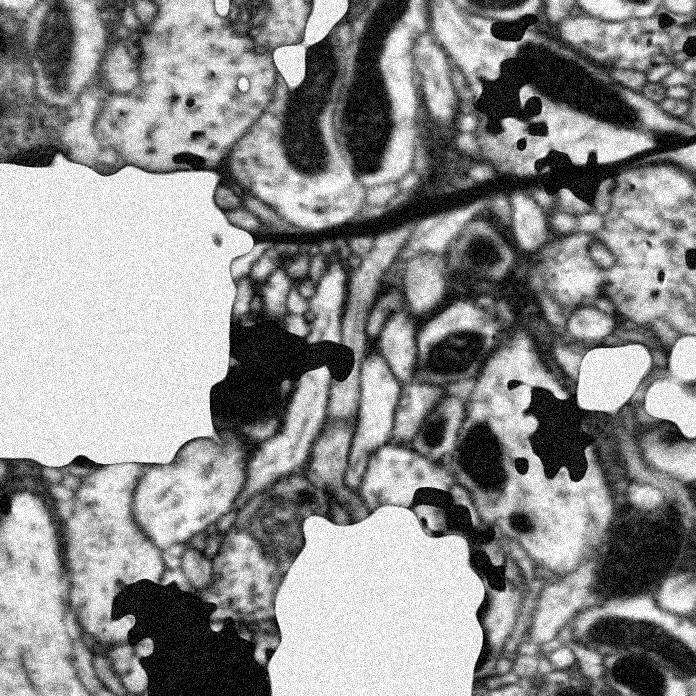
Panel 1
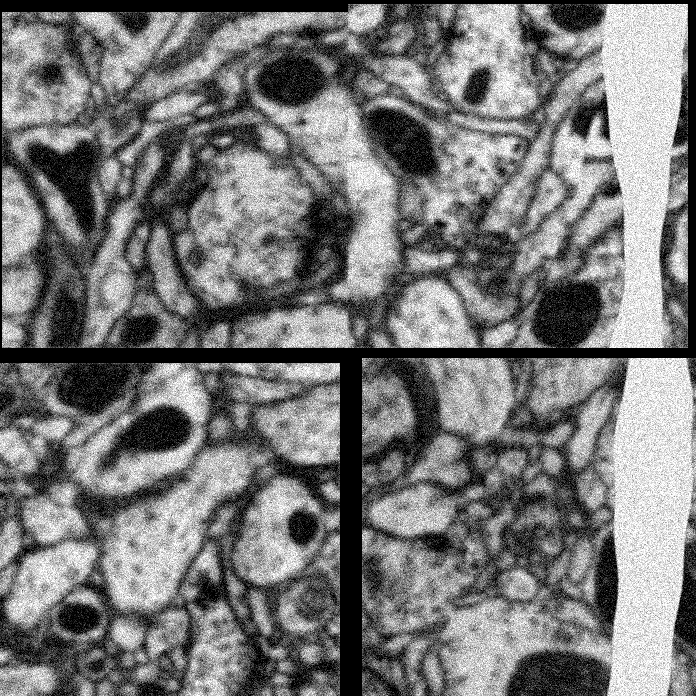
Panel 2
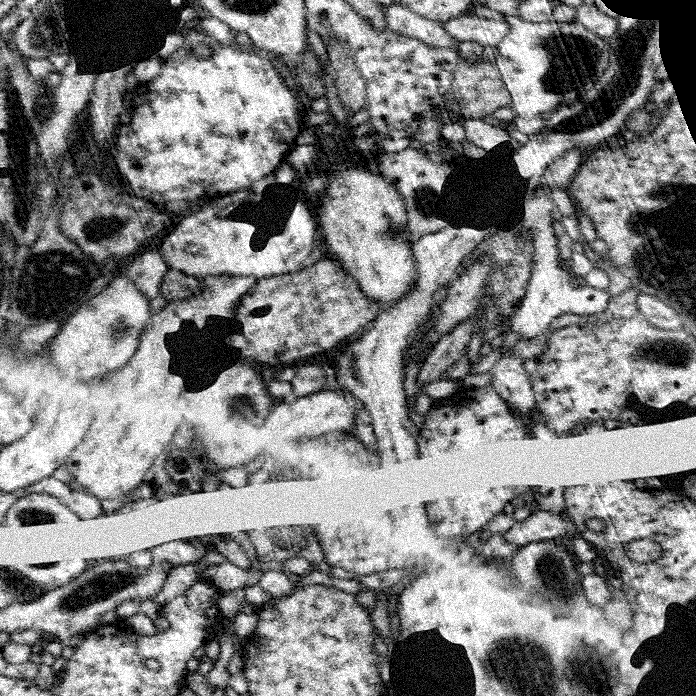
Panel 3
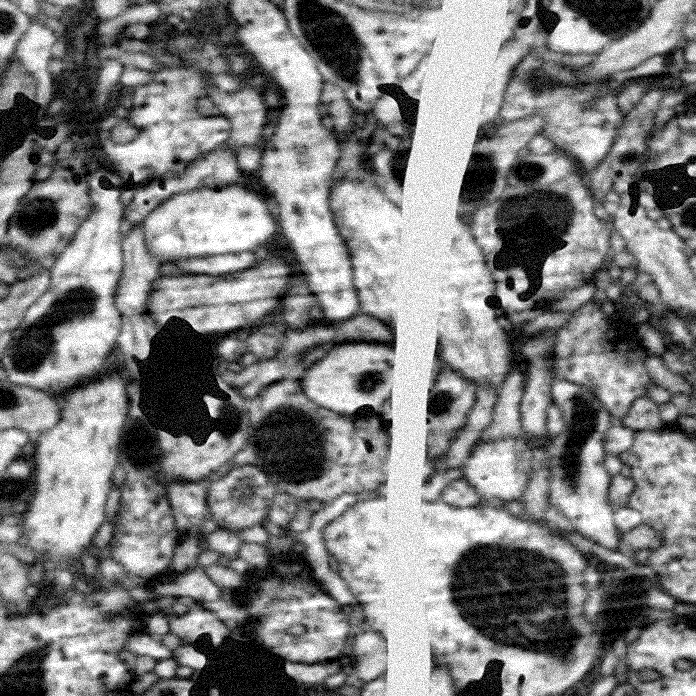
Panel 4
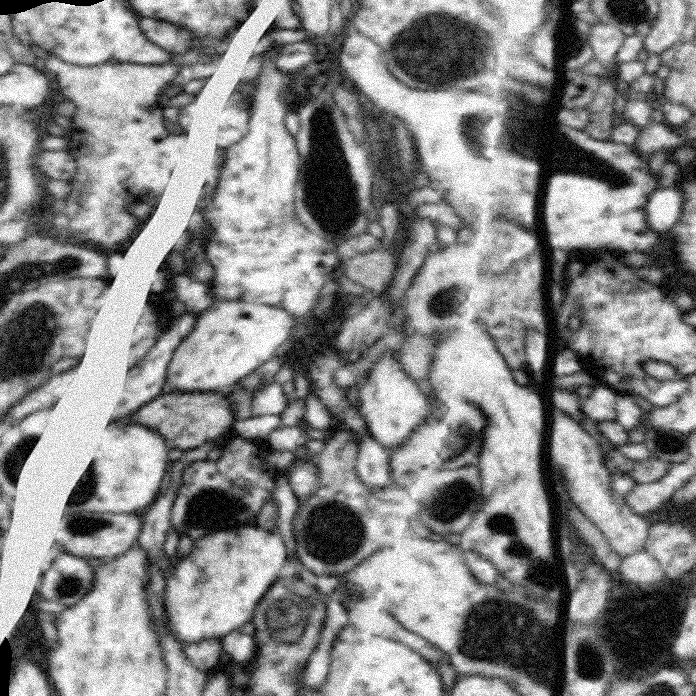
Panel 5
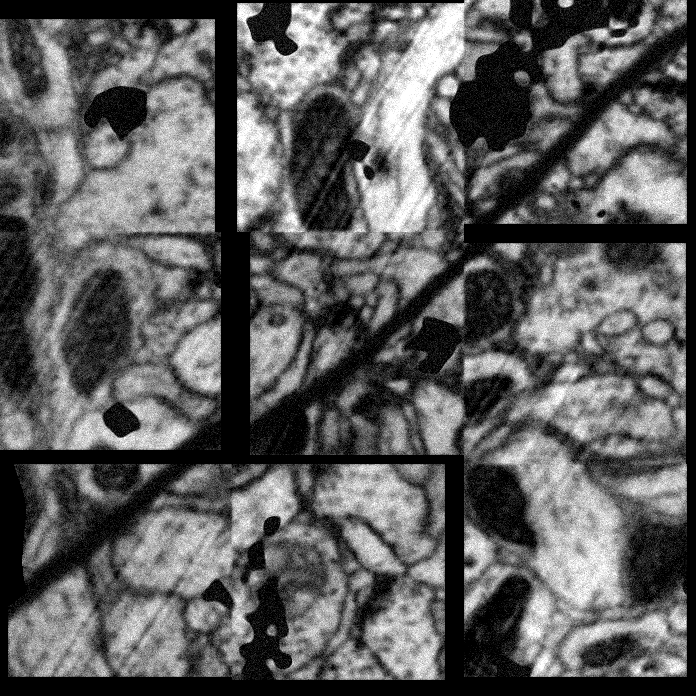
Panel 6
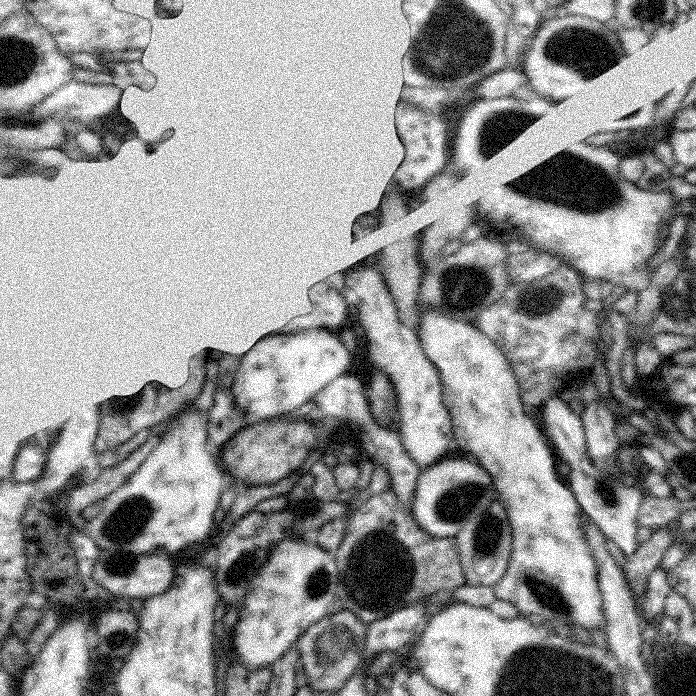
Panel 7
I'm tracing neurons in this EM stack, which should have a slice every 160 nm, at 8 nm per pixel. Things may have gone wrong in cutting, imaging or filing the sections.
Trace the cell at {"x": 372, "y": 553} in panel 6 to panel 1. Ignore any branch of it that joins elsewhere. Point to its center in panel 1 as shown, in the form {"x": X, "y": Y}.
{"x": 380, "y": 394}

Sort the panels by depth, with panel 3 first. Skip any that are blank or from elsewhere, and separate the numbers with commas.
3, 2, 4, 7, 5, 1, 6

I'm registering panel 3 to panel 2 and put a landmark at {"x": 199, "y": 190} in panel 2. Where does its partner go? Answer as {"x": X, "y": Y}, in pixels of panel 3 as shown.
{"x": 157, "y": 89}

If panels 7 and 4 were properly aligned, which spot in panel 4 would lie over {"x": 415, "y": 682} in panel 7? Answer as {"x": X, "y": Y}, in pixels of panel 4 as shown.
{"x": 322, "y": 558}

